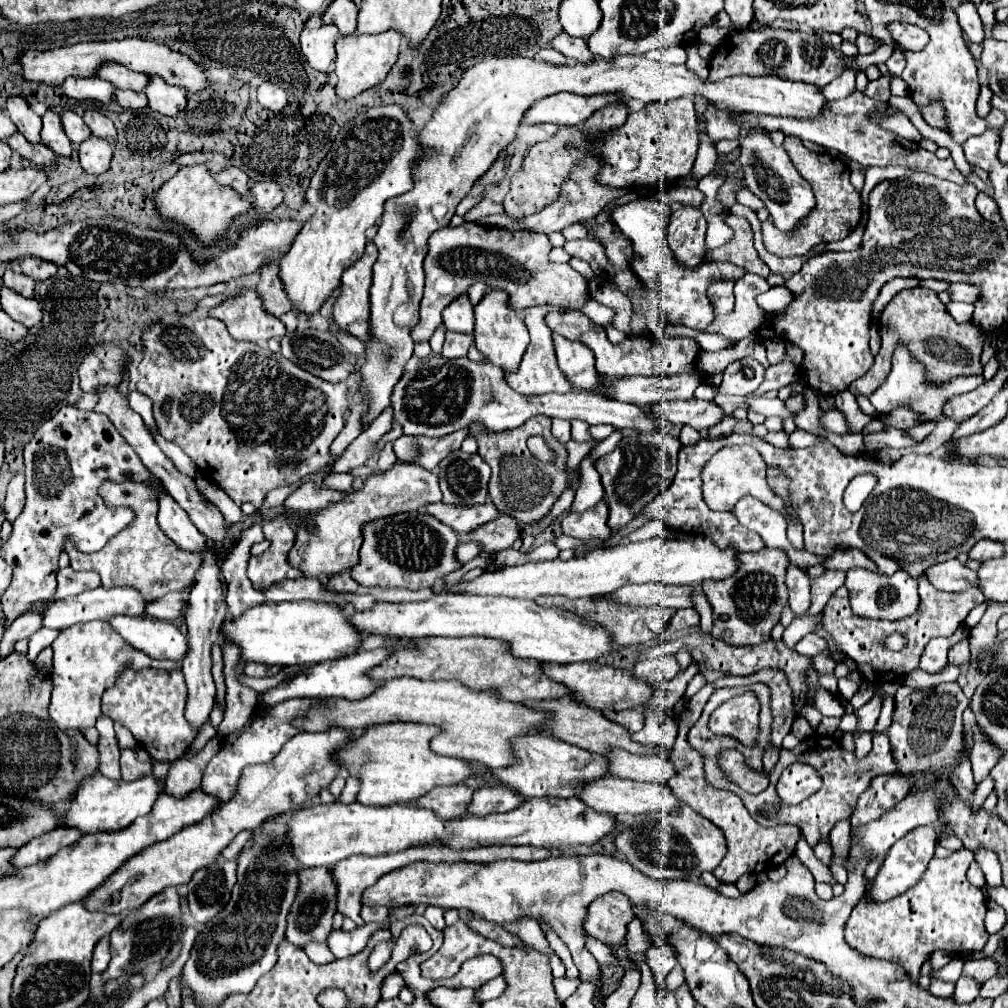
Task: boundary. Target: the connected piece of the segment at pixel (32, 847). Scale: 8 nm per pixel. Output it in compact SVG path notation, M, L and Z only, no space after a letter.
M58 826L46 834L30 840L28 844L24 844L18 850L18 854L12 858L12 864L16 870L30 866L30 864L36 864L48 856L54 856L60 848L72 846L76 840L80 840L80 836L82 836L82 832L76 832L76 828Z

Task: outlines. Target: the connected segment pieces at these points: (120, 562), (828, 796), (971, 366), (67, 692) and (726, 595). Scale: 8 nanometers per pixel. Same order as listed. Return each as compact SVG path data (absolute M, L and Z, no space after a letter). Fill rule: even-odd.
M106 482L102 486L102 498L108 508L118 508L126 506L136 512L136 520L124 528L124 532L118 532L100 552L96 554L82 554L74 548L72 542L66 544L66 552L70 556L70 566L74 570L94 570L102 578L104 588L136 588L148 602L160 600L168 592L188 592L194 586L194 572L200 566L200 556L176 548L176 544L166 538L158 524L156 524L156 514L158 514L158 504L152 500L148 494L152 492L148 484L112 484Z
M880 732L880 734L874 734L874 746L872 750L864 756L864 758L856 758L854 752L846 750L836 738L832 736L818 736L818 734L812 734L808 740L802 740L794 750L780 750L780 760L776 764L776 768L772 770L770 774L770 786L766 788L766 792L754 796L754 794L748 794L743 792L741 788L734 788L732 792L740 792L740 798L744 802L744 806L748 808L748 812L752 814L754 820L758 820L762 826L772 826L772 824L796 824L802 834L806 836L806 842L814 848L820 838L828 838L830 836L830 830L834 828L834 824L838 820L848 820L856 808L856 802L860 798L862 792L866 792L870 788L870 780L880 776L880 774L894 774L898 770L898 764L892 756L892 748L888 746L888 734L886 732ZM792 762L806 762L806 764L812 764L820 778L822 778L822 788L812 794L810 798L806 798L804 802L796 804L796 806L784 806L784 804L776 804L776 782L782 774L782 770L792 764Z
M922 286L900 292L900 296L896 296L896 300L892 300L892 304L884 308L880 320L880 338L882 348L876 354L872 368L854 382L854 394L870 396L886 380L892 368L892 352L896 350L896 344L908 344L908 352L916 354L916 360L924 364L924 368L928 370L928 378L936 384L944 384L958 376L982 374L980 352L984 344L984 332L972 328L972 322L956 324L946 312L946 306L940 302L938 294L928 292Z
M92 620L84 624L74 624L60 630L58 638L52 642L54 660L52 660L52 700L48 706L50 718L56 722L60 730L84 730L96 724L100 716L100 698L106 688L110 688L122 670L122 666L132 668L162 668L162 670L176 670L180 668L178 662L170 660L154 660L140 650L134 650L126 640L112 632L112 626L102 620Z
M786 550L746 552L740 556L740 568L726 580L708 580L702 584L714 610L712 638L726 642L728 646L754 646L770 640L772 628L780 622L782 610L788 606L788 588L784 572L788 570L790 558Z

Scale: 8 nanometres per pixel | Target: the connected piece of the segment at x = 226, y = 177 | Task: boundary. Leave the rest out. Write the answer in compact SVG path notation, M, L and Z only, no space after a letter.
M226 166L218 176L216 176L216 180L220 182L220 184L226 184L226 186L232 186L232 188L236 188L238 192L240 192L240 196L250 196L250 188L248 188L248 174L246 172L242 172L240 168L236 168L236 166Z

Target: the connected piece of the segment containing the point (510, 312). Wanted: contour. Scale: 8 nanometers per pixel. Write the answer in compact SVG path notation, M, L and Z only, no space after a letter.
M488 288L482 300L474 306L474 318L476 318L474 330L476 348L486 356L488 362L504 368L506 372L514 372L522 360L522 354L530 338L524 318L514 308L508 308L508 292L492 292L492 288Z

